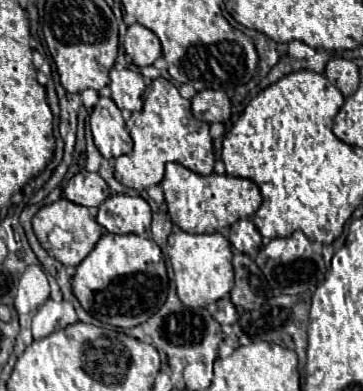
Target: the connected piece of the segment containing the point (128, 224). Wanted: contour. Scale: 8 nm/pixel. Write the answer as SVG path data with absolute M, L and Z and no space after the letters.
M116 194L102 202L96 220L112 234L146 234L152 212L142 196Z

